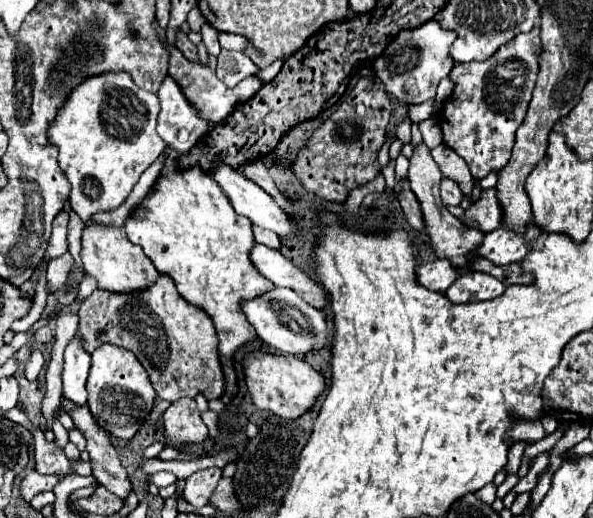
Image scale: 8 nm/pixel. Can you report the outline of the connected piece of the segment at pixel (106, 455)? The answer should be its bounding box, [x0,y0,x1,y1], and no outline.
[61,400,131,500]

